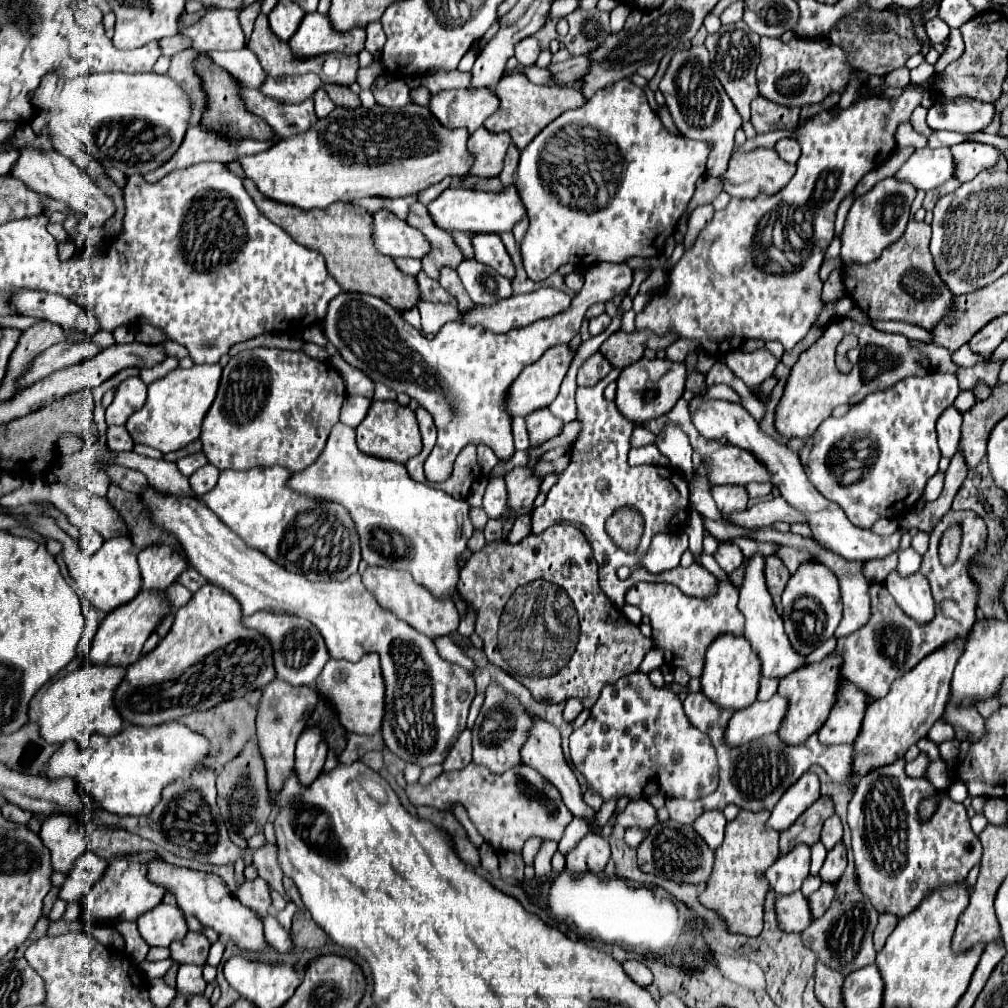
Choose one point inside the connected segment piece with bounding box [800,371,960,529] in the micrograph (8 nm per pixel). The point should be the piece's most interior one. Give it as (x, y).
(889, 437)

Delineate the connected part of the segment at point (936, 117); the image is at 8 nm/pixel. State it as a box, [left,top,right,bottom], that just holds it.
[928,97,994,133]

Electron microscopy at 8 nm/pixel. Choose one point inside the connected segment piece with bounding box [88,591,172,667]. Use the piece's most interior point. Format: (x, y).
(121, 634)

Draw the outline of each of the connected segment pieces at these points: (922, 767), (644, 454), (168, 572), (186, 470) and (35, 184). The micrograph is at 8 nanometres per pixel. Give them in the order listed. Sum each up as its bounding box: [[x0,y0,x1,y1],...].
[[904,753,930,777],[628,445,668,465],[138,545,188,589],[176,453,208,477],[12,149,116,225]]

